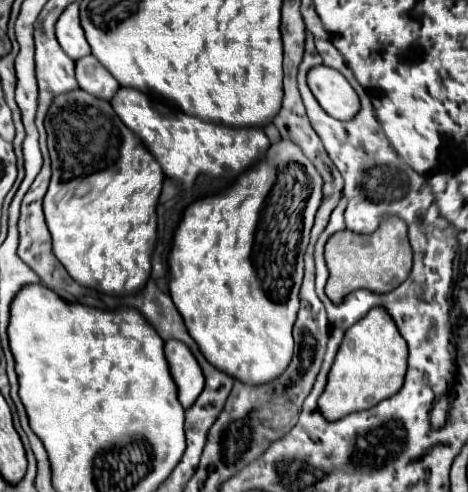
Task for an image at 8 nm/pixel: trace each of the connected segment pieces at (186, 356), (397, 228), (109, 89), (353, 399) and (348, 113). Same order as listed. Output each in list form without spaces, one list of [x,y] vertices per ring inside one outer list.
[[[180,340],[166,342],[166,358],[170,364],[170,374],[178,386],[178,400],[184,408],[188,408],[204,390],[202,368],[190,348]]]
[[[386,218],[372,234],[352,234],[350,230],[336,232],[326,244],[326,266],[330,278],[326,296],[332,302],[342,302],[354,290],[372,290],[374,294],[392,292],[400,286],[412,270],[412,248],[408,242],[408,228],[400,218]]]
[[[92,54],[76,62],[76,80],[82,90],[88,90],[90,94],[96,94],[104,100],[112,100],[112,96],[120,88],[116,78]]]
[[[372,308],[344,334],[344,340],[328,374],[326,390],[318,400],[320,414],[328,422],[336,422],[352,412],[370,410],[378,402],[396,394],[404,384],[406,354],[406,342],[396,330],[396,324],[388,316],[388,312],[384,308]]]
[[[316,66],[308,72],[308,86],[318,104],[336,120],[350,120],[360,110],[360,100],[348,80],[328,66]]]

